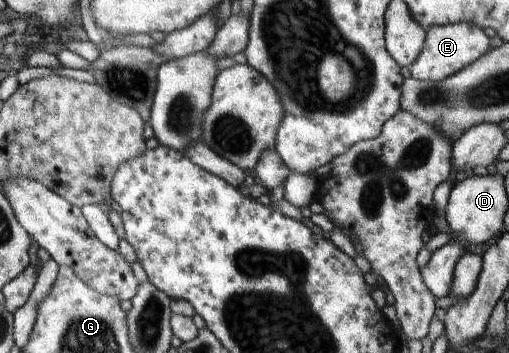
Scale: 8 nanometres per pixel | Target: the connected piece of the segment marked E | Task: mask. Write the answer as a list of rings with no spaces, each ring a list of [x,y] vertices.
[[[468,22],[447,26],[432,26],[425,31],[425,42],[420,55],[412,64],[411,77],[422,81],[442,81],[474,63],[490,50],[490,38],[482,28]]]

